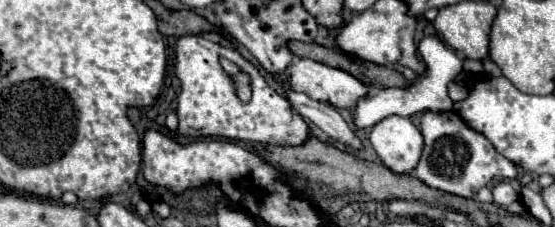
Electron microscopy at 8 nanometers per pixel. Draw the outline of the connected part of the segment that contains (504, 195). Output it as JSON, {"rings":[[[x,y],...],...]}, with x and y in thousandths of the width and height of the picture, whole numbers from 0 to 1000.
{"rings":[[[899,797],[899,806],[892,806],[885,841],[888,841],[888,877],[892,877],[899,903],[906,903],[906,912],[921,903],[921,894],[935,868],[932,841],[928,841],[914,797]]]}

